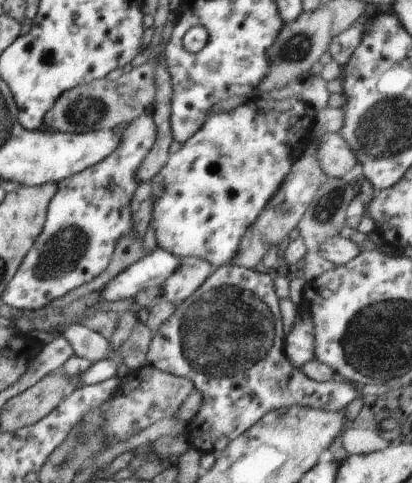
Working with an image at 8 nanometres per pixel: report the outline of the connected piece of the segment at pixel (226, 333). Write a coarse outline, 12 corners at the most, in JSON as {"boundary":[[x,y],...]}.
{"boundary":[[220,266],[152,333],[189,378],[189,446],[219,456],[275,409],[342,411],[351,381],[285,357],[274,273]]}

